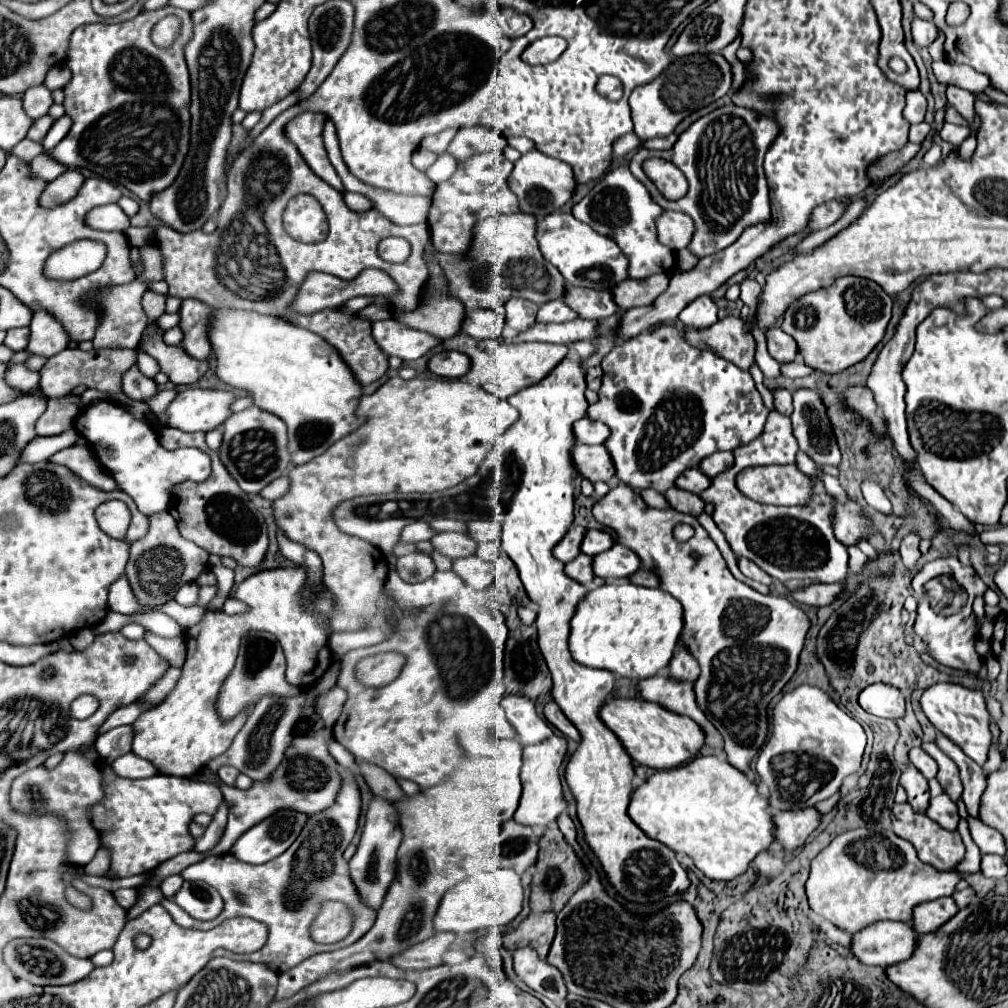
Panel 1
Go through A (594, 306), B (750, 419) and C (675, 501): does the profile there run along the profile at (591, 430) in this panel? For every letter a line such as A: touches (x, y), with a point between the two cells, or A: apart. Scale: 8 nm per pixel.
A: apart
B: touches (603, 424)
C: apart

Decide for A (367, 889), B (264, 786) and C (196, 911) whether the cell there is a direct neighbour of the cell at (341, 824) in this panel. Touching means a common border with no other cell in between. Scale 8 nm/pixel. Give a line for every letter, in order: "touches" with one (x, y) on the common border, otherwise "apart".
A: touches (357, 891)
B: touches (336, 794)
C: touches (217, 892)

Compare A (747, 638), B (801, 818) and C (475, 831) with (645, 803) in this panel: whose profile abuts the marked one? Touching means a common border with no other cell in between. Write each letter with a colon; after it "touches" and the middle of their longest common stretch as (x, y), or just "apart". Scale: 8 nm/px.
A: touches (733, 766)
B: touches (773, 830)
C: apart

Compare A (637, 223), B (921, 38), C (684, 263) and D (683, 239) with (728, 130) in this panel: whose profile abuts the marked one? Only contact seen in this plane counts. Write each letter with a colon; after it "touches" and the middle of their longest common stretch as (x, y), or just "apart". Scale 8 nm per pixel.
A: touches (646, 186)
B: apart
C: touches (692, 253)
D: touches (689, 218)

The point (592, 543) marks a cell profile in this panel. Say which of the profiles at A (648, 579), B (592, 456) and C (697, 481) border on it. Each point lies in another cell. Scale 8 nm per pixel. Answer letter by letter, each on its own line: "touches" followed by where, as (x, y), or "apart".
A: apart
B: apart
C: apart

